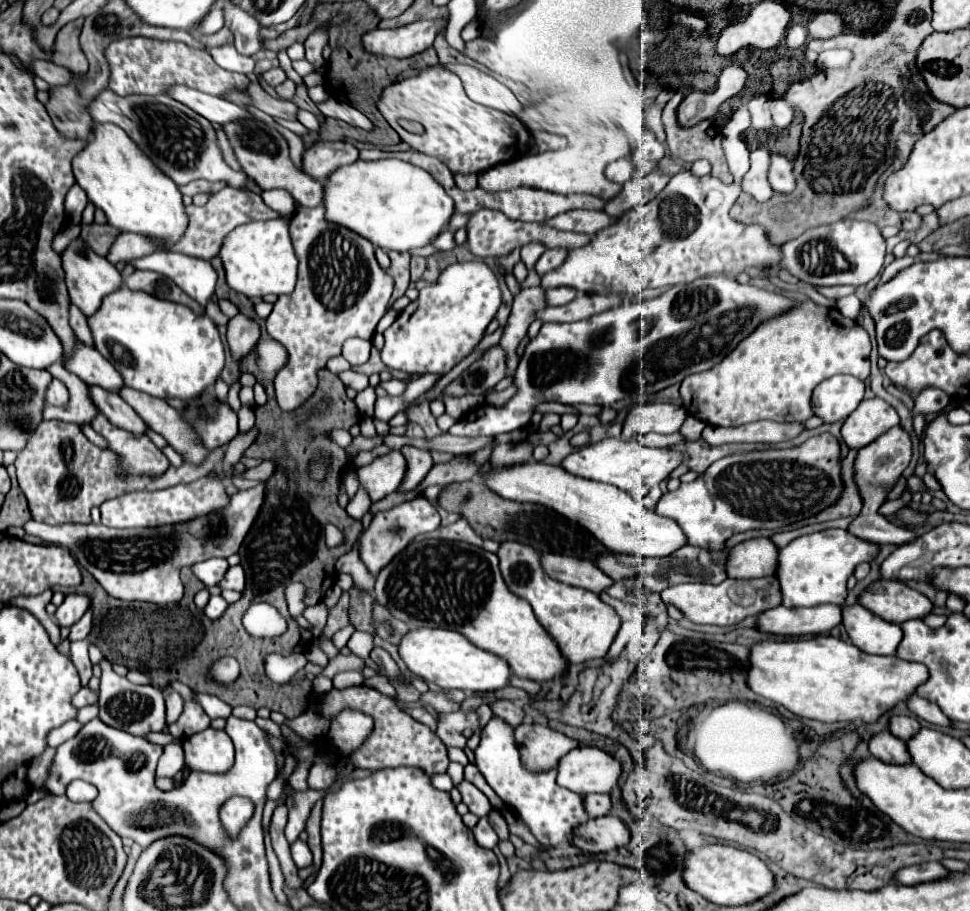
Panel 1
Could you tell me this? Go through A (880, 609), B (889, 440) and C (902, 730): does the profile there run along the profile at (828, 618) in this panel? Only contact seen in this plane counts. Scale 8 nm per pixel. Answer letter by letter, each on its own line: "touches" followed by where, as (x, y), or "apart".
A: apart
B: apart
C: apart

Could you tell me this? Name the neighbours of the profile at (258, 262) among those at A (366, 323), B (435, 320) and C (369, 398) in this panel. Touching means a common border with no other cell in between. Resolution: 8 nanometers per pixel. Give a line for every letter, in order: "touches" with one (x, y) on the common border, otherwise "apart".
A: touches (297, 262)
B: apart
C: apart

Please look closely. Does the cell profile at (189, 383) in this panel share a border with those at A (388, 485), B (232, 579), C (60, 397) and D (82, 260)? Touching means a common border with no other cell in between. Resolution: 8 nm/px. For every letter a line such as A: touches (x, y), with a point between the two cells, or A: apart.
A: apart
B: apart
C: apart
D: touches (104, 296)

